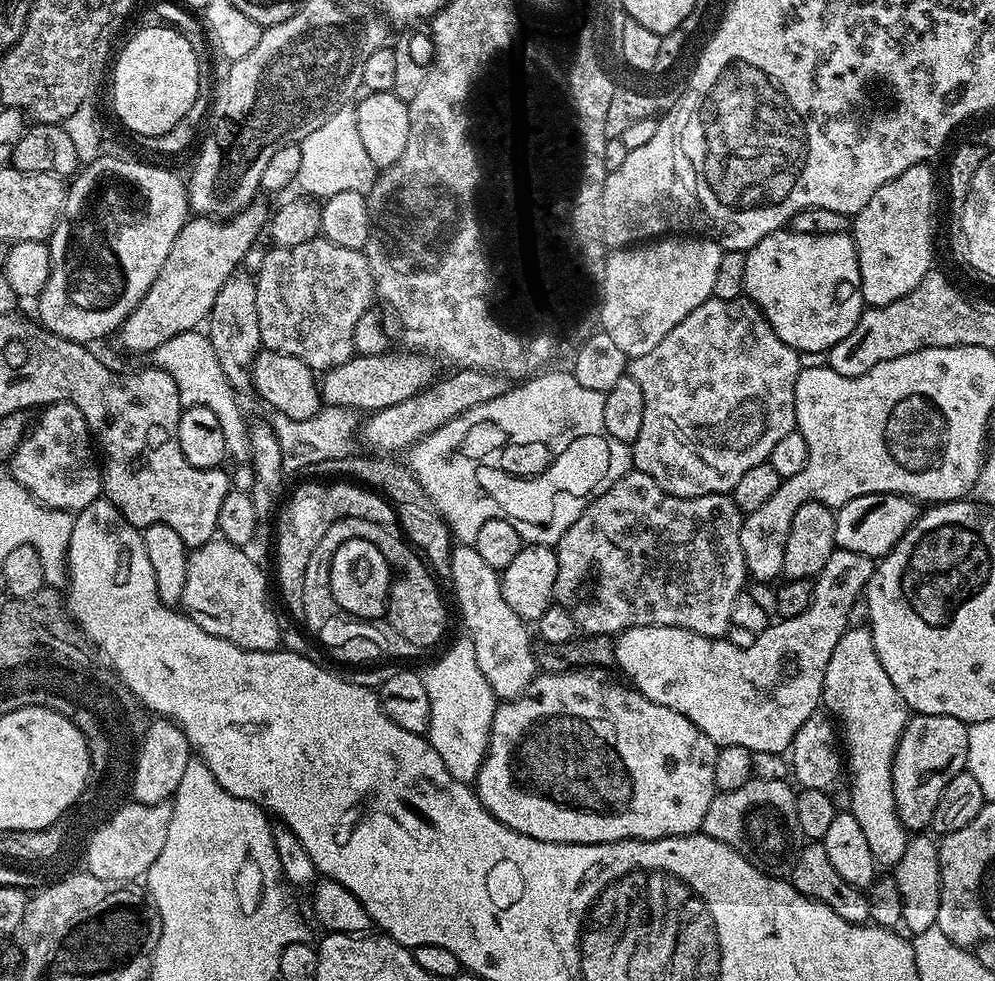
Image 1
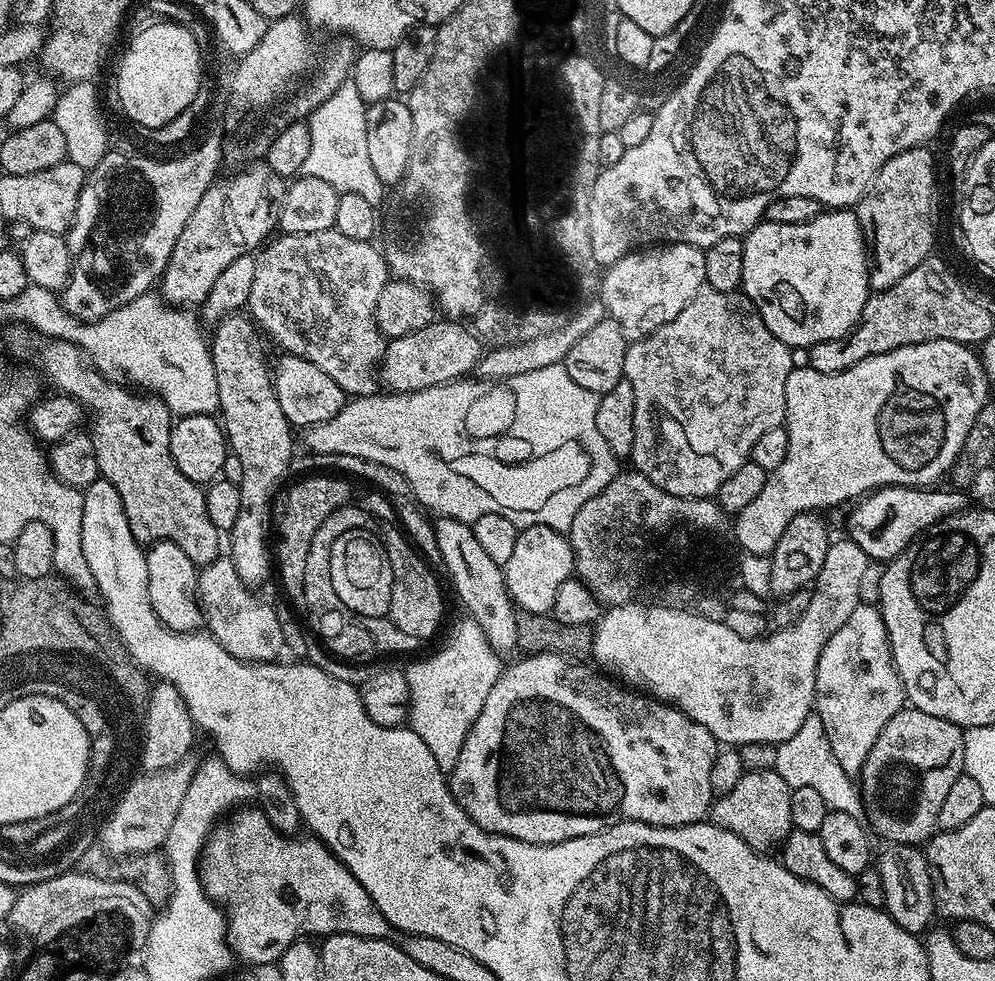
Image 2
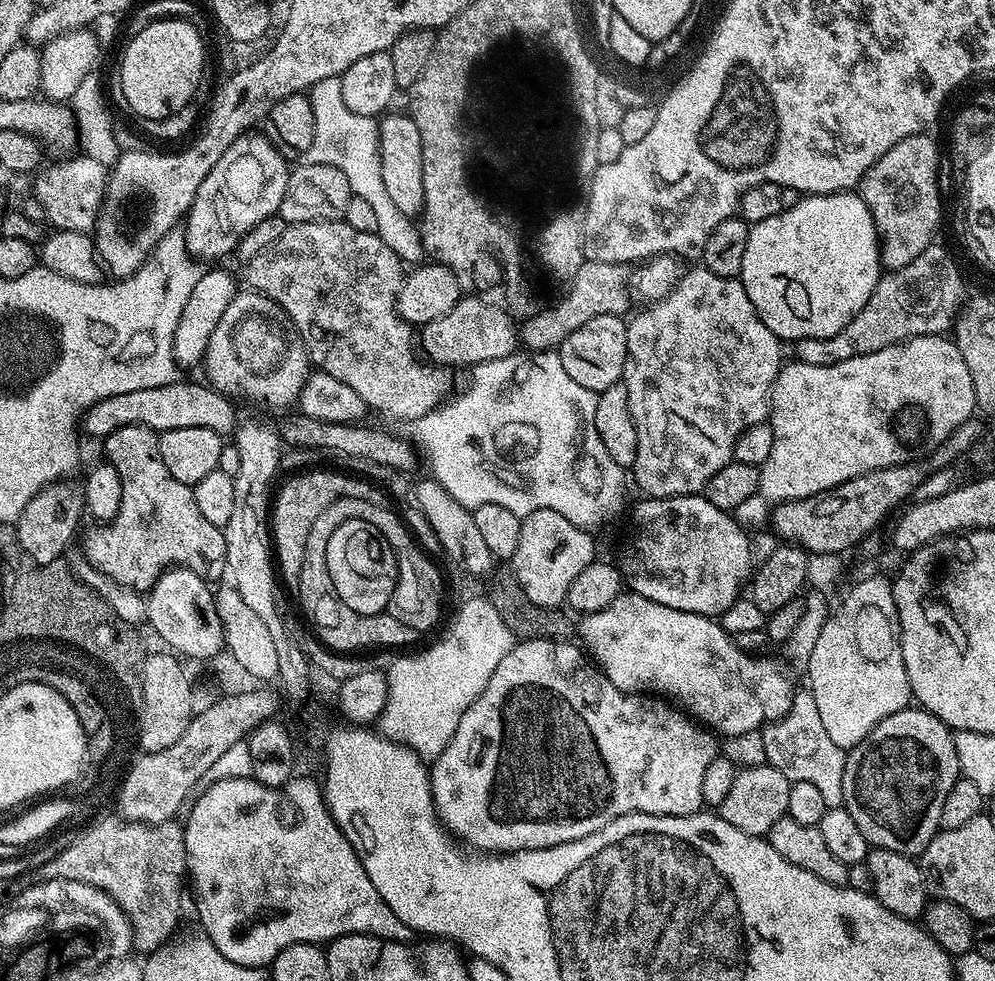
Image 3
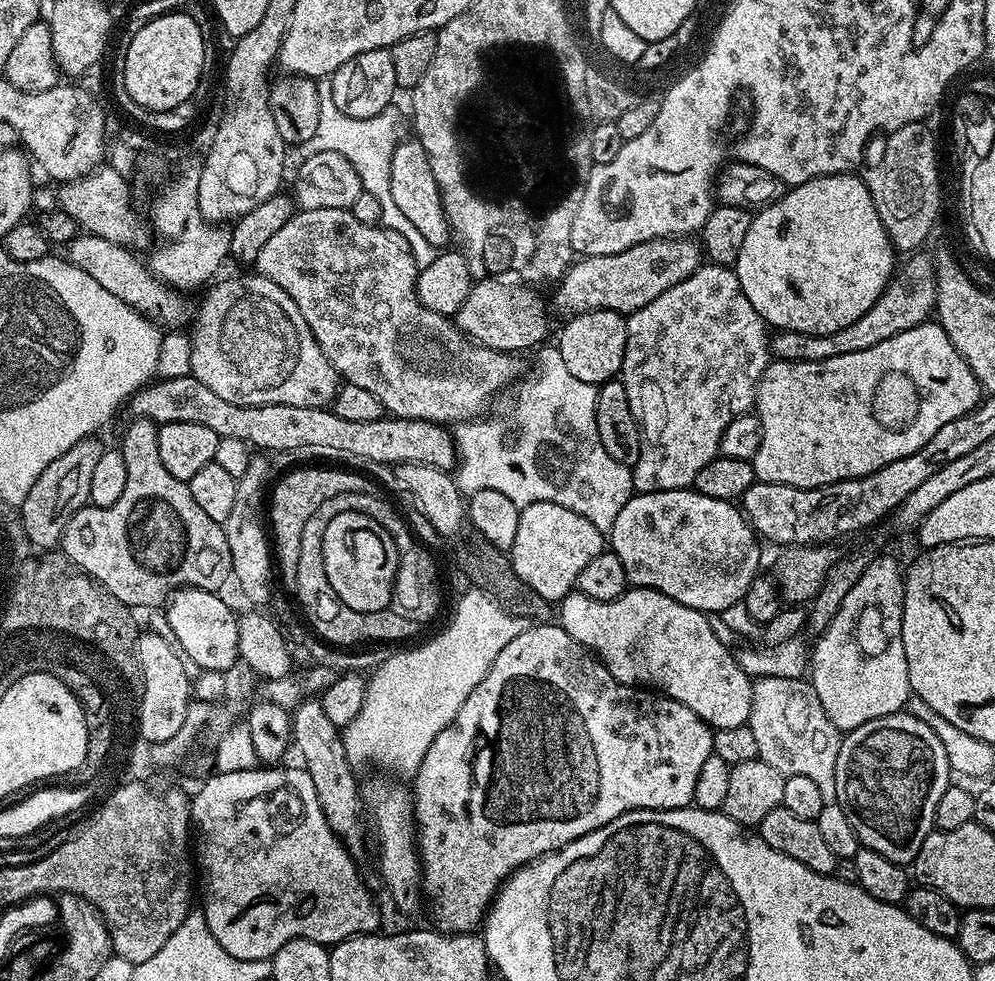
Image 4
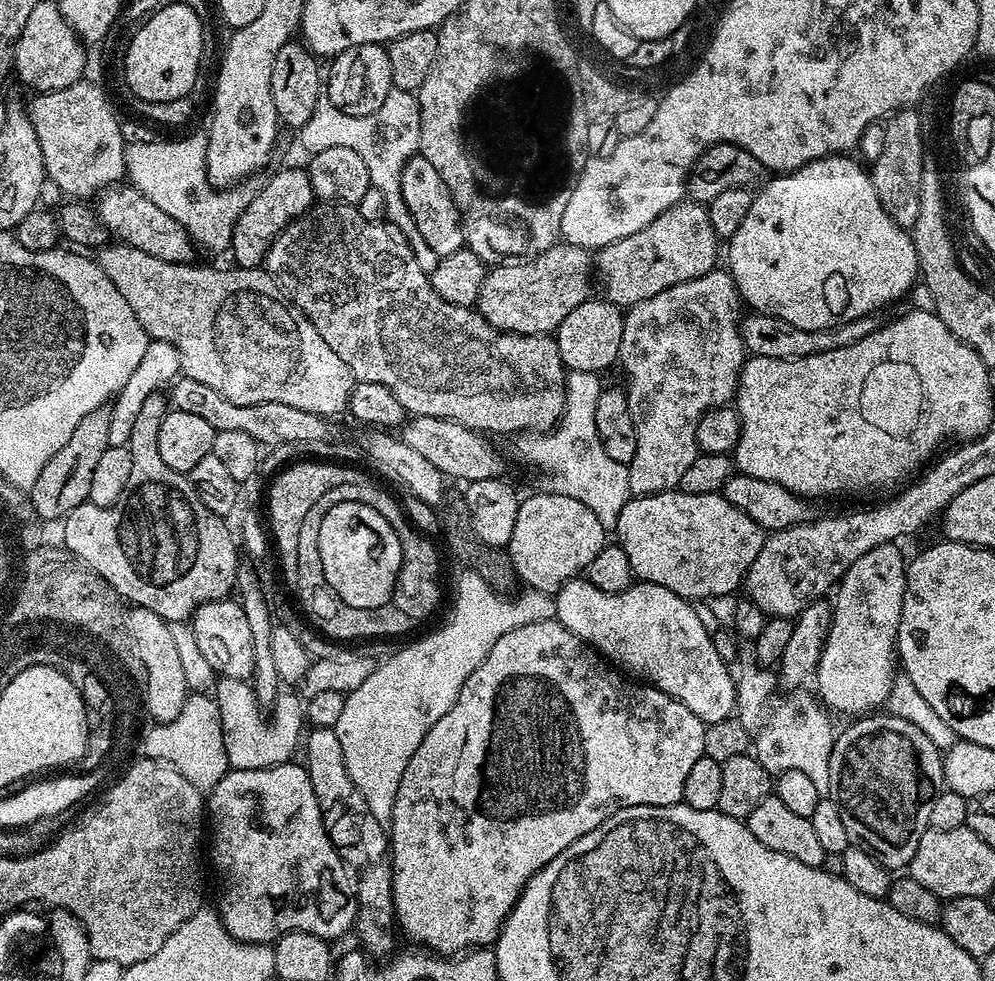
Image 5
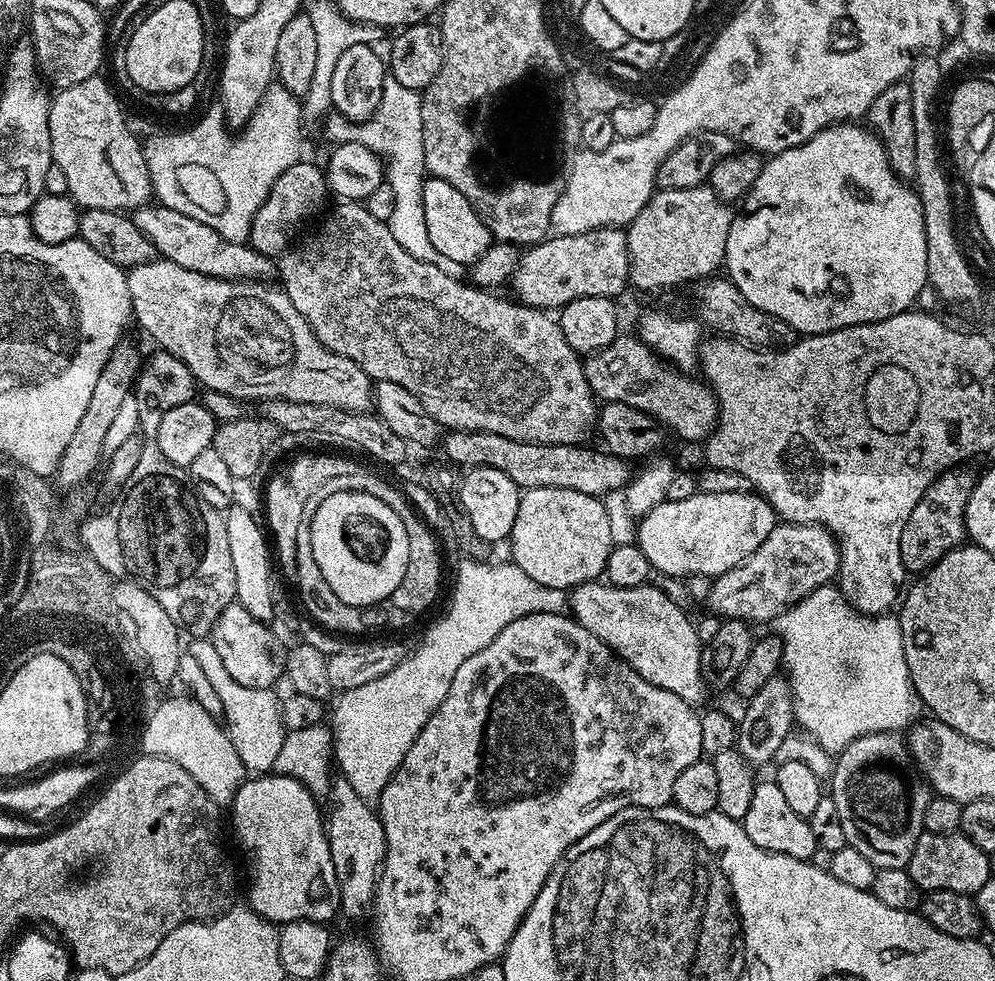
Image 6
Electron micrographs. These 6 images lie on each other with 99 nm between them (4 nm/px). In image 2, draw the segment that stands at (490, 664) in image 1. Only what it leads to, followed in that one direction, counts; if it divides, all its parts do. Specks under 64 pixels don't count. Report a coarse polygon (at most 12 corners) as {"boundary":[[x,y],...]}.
{"boundary":[[435,521],[442,568],[495,652],[516,648],[504,569],[470,524]]}

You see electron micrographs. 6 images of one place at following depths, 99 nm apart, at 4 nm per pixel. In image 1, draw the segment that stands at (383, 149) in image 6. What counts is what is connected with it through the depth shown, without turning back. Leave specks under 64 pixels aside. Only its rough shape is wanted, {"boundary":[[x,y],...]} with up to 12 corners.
{"boundary":[[355,107],[301,140],[298,187],[323,198],[366,194],[378,169]]}

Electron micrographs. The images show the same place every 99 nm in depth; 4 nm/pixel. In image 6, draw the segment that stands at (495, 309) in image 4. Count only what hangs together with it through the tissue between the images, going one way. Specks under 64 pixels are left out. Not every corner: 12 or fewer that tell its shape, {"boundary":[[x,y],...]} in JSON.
{"boundary":[[621,227],[549,235],[510,279],[528,308],[615,299],[629,285]]}

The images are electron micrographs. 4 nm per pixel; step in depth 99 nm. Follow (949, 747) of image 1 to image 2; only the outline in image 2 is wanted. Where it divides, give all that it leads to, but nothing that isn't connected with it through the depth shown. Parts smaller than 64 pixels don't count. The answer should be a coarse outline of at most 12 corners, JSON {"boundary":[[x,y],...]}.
{"boundary":[[911,706],[858,777],[871,831],[924,846],[965,729]]}

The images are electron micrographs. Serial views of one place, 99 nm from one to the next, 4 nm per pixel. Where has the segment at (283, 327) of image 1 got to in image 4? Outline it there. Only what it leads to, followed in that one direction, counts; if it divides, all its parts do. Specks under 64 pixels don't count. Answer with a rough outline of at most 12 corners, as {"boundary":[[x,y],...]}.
{"boundary":[[293,211],[254,268],[385,413],[467,422],[515,355],[416,295],[402,234]]}

